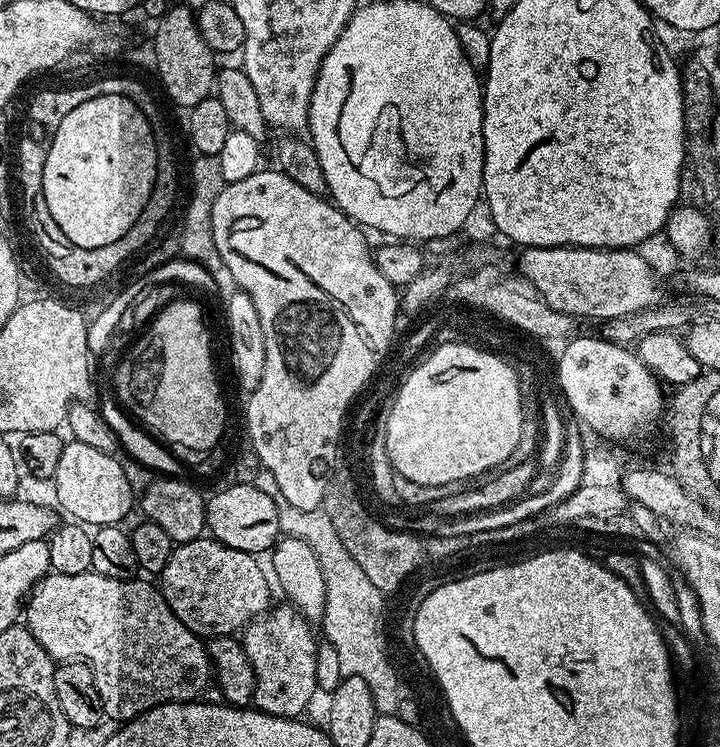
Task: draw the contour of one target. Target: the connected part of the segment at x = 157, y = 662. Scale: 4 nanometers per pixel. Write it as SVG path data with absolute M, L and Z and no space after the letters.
M49 571L26 600L26 624L40 645L51 654L53 661L79 660L87 664L94 674L96 696L102 702L105 717L117 722L135 720L159 704L195 701L213 675L205 641L173 614L159 587L151 588L140 579L144 578L119 580L93 571L73 576Z

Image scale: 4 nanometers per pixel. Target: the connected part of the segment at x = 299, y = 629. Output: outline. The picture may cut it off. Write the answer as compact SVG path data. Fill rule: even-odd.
M282 603L281 608L269 607L262 616L251 620L242 630L242 643L246 658L254 666L254 698L252 704L271 716L300 718L305 714L312 695L317 695L315 656L318 641L312 633L313 625L292 604Z

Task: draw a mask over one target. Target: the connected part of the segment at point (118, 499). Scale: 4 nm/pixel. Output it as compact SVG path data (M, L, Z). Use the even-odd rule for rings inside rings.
M69 439L65 443L54 477L57 500L55 503L63 515L64 512L68 515L65 517L85 526L119 525L124 522L120 520L131 514L132 508L134 512L133 481L124 473L125 465L116 461L116 458L111 452L86 446L86 442Z

